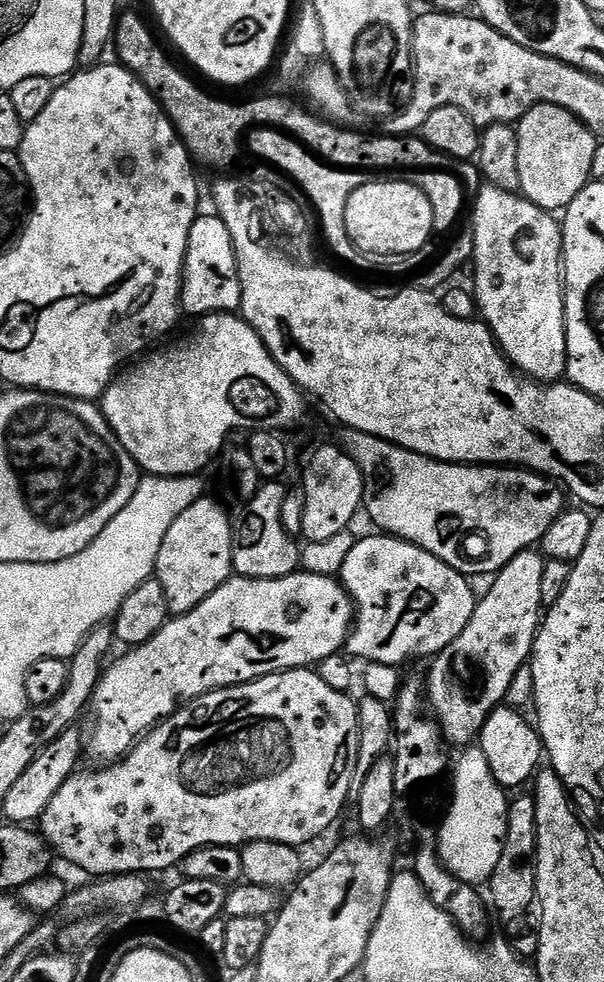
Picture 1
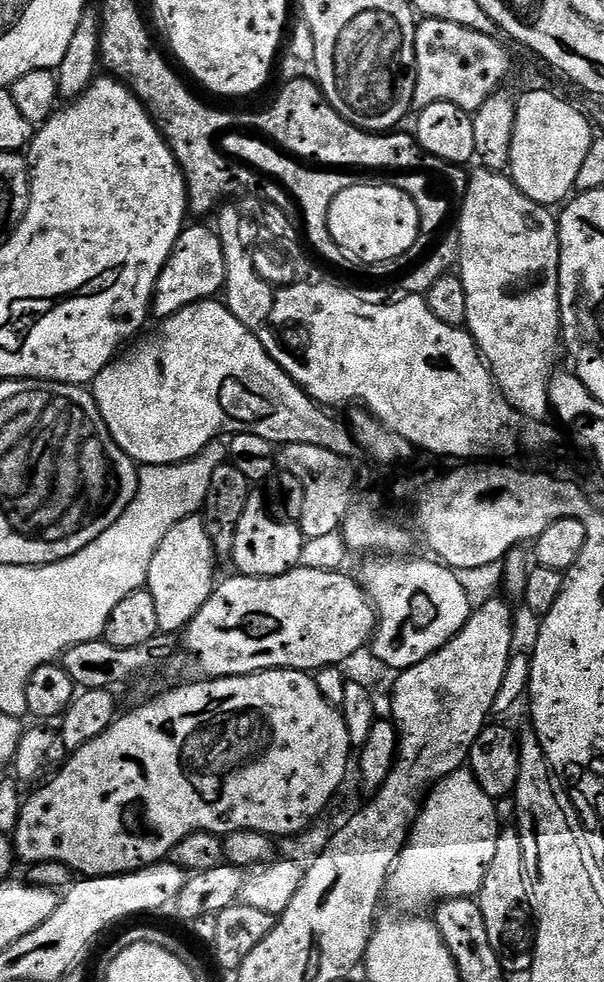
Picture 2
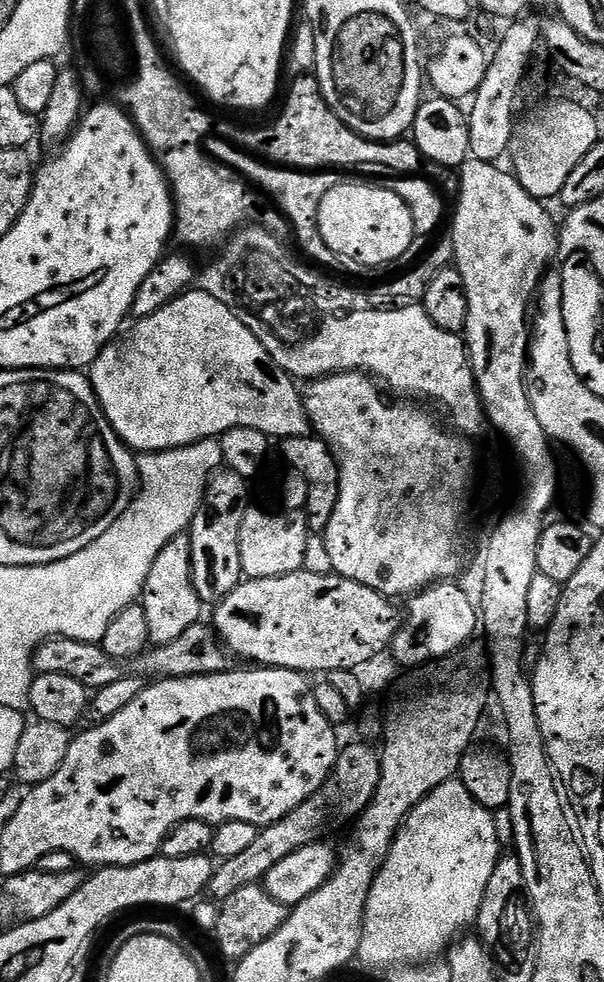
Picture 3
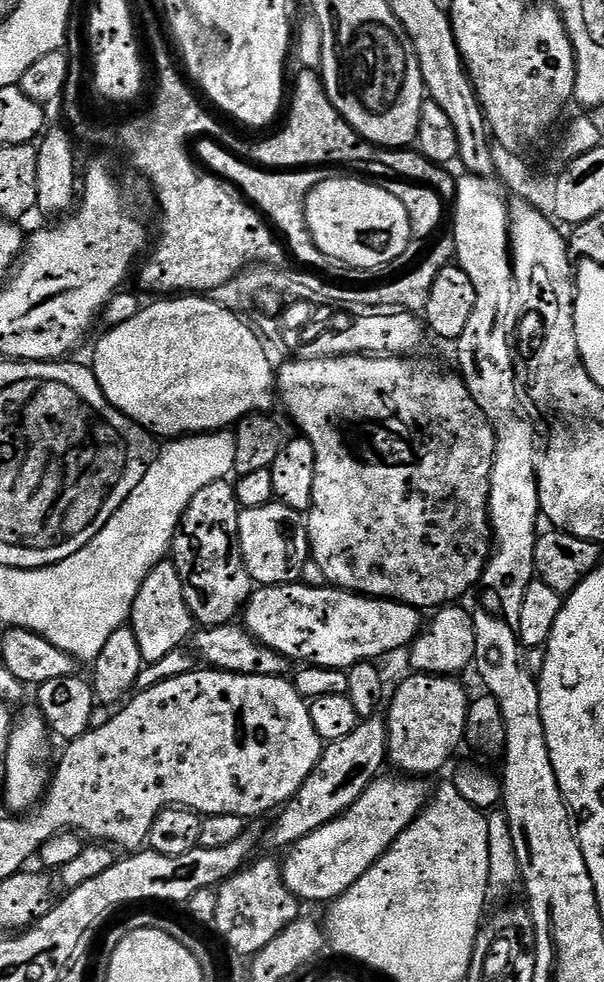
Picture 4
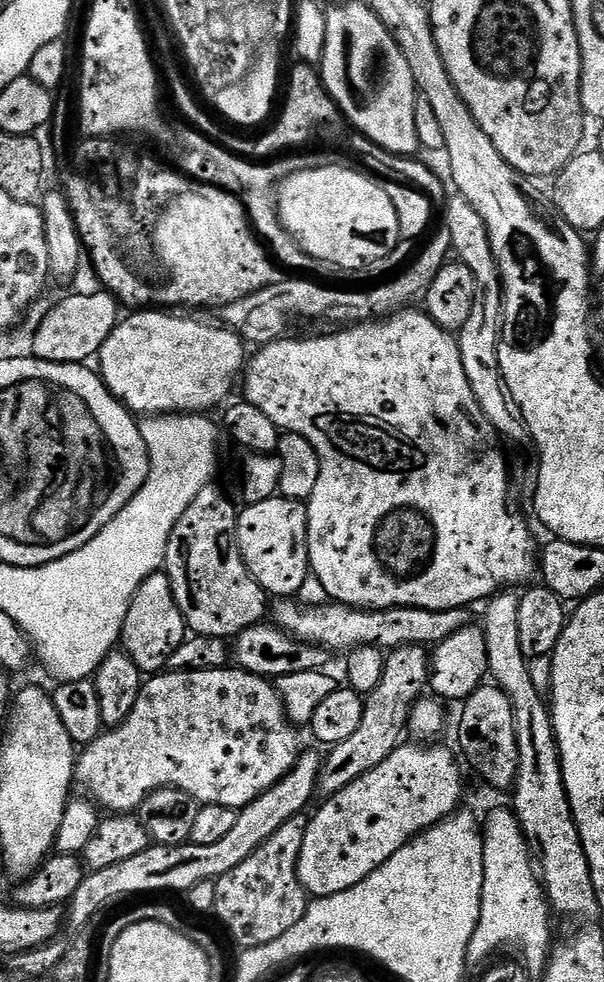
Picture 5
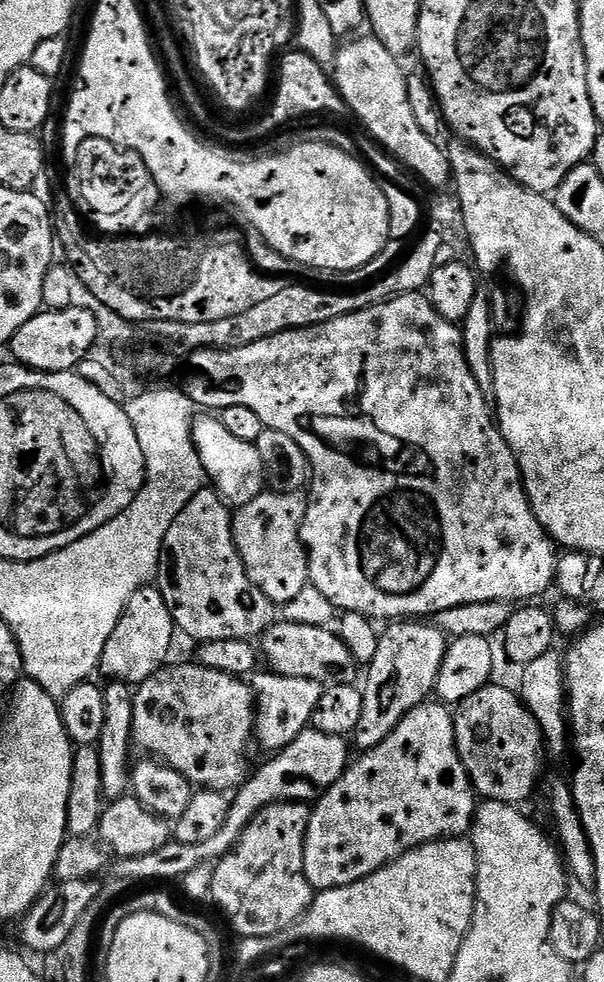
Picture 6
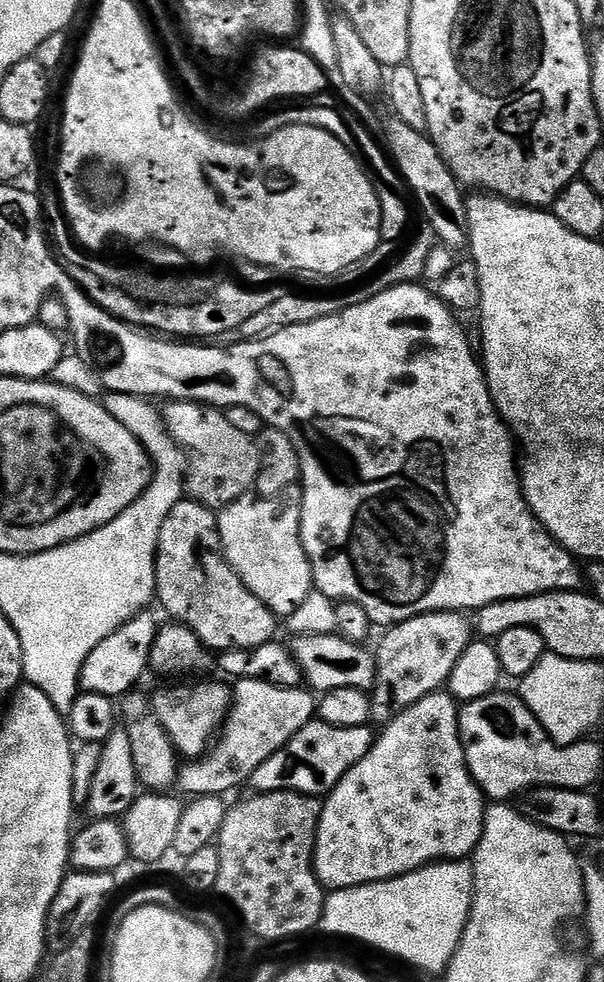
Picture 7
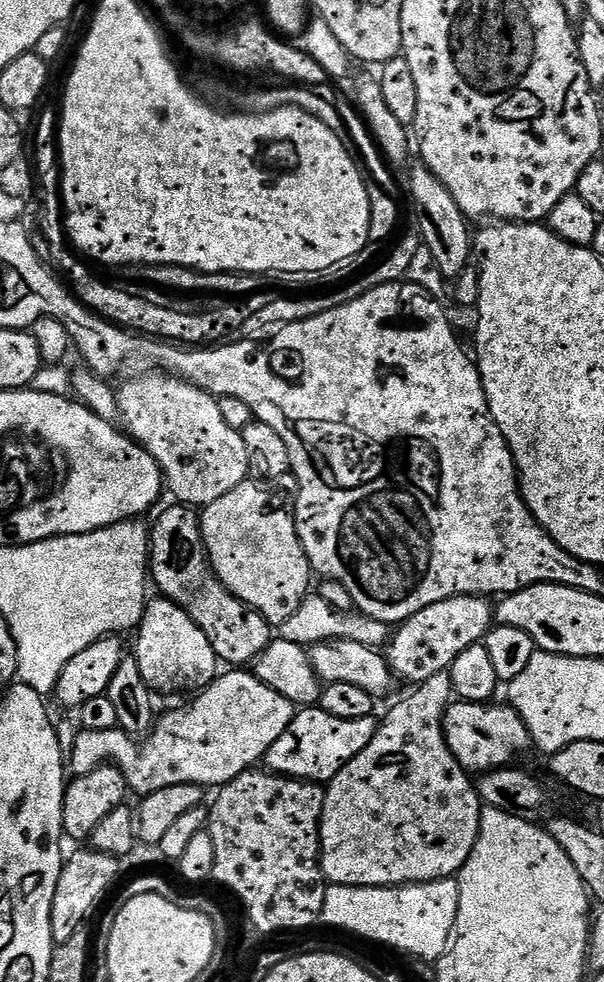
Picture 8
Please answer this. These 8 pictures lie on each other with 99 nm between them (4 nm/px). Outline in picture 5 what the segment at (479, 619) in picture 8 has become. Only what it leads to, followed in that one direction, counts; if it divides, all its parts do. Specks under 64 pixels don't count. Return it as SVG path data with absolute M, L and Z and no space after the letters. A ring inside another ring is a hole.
M393 648L387 653L386 670L382 670L382 682L378 690L366 697L362 723L358 731L346 742L335 745L323 761L320 769L319 791L325 797L341 792L350 782L362 778L374 766L386 762L395 748L399 748L408 727L408 715L416 701L425 695L430 684L430 656L423 648Z

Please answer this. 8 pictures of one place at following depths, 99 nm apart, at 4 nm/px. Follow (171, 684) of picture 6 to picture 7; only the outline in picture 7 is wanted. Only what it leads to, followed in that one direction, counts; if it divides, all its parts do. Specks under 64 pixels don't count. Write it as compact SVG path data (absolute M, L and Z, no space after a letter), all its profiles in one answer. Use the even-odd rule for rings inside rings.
M216 680L196 682L176 682L173 688L160 688L151 693L152 709L162 722L166 734L171 736L177 753L184 758L199 758L208 751L215 741L228 710L232 707L232 688L219 684Z

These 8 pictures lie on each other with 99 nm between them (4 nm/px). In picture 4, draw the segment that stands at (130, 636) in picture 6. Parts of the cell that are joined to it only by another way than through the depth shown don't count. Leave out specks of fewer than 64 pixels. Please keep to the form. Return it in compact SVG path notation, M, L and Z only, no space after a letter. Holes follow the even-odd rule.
M171 559L161 560L148 572L148 577L144 579L134 598L130 626L134 630L134 636L138 638L145 665L166 658L166 654L189 643L194 632L194 621L191 610L186 606L186 594L182 594L182 578Z

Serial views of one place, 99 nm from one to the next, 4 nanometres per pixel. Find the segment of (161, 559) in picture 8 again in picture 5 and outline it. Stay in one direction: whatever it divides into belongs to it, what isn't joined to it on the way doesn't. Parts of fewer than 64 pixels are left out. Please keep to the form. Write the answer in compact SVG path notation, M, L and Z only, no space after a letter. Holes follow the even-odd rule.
M216 487L203 488L198 498L194 498L194 502L186 506L186 514L178 518L168 539L162 568L170 578L174 602L178 602L178 610L182 610L185 625L197 636L213 636L227 641L229 638L240 636L242 630L265 619L270 608L270 597L262 590L262 586L258 586L240 553L236 541L238 508L232 505L231 498L222 489Z

